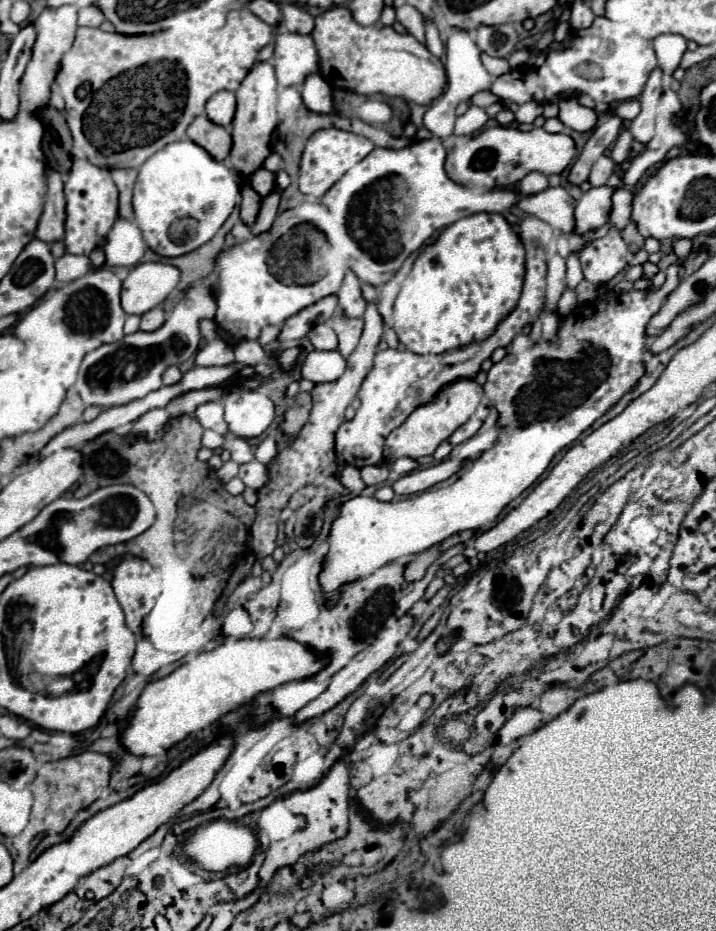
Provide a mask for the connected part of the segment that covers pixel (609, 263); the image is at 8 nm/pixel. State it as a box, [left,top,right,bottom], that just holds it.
[580,228,628,284]

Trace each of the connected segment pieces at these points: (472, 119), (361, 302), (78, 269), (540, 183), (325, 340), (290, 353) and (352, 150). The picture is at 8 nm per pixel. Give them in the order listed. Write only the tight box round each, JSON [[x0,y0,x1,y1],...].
[[454,106,488,136],[336,270,366,318],[56,254,92,284],[520,172,548,192],[308,324,338,350],[276,346,302,370],[298,128,374,198]]

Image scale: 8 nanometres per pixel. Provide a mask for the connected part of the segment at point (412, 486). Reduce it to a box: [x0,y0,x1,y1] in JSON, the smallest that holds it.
[392,460,462,496]

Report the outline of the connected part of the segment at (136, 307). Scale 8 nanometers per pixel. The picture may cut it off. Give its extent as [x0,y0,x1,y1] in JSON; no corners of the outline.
[122,262,180,314]

